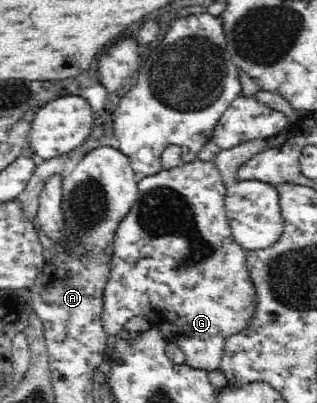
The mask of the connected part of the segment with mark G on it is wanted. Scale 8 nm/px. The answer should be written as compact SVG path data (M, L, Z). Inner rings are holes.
M199 158L182 163L172 169L162 168L156 175L145 176L137 186L136 201L130 207L126 217L122 218L120 225L115 231L113 241L113 256L111 257L111 273L109 274L108 283L104 289L102 297L102 320L103 329L110 338L116 339L116 336L124 330L125 323L136 315L144 315L149 319L150 327L156 328L167 338L168 343L177 343L184 352L185 364L194 369L214 370L219 369L221 363L226 337L241 333L250 321L254 319L256 311L256 300L254 300L254 282L250 280L250 272L246 267L245 249L236 241L231 232L231 227L225 210L225 197L228 193L227 186L224 184L219 169L213 160L202 161Z

